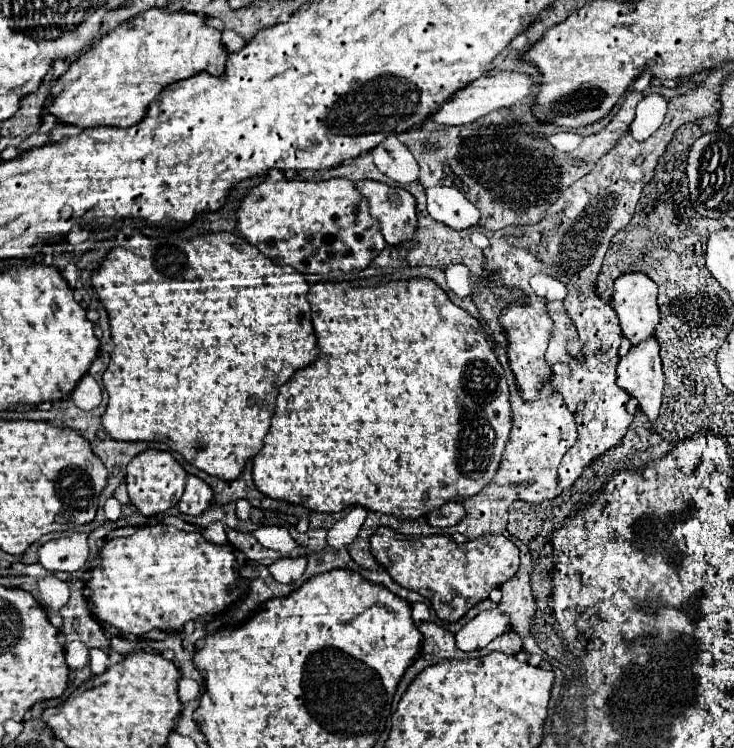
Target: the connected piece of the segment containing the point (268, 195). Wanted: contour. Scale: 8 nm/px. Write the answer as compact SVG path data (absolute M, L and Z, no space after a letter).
M262 179L258 185L248 189L240 207L236 209L236 229L252 245L256 245L266 257L290 265L298 273L320 273L334 275L338 271L356 271L372 263L372 259L386 247L380 233L378 221L370 217L366 199L356 191L354 183L348 179L330 181L270 181Z

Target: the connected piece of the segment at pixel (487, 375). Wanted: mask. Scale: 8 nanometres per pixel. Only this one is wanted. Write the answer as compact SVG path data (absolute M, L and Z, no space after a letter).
M414 277L408 281L388 281L382 285L364 287L352 287L348 281L312 283L306 299L312 307L312 325L320 353L314 363L298 369L292 375L292 379L280 387L272 427L264 437L262 451L252 459L254 485L258 485L258 489L266 497L306 505L310 511L336 513L348 509L350 505L362 505L370 511L380 511L406 519L426 515L426 511L432 511L438 505L444 505L446 501L464 501L466 497L476 495L484 485L488 485L498 469L512 421L508 383L502 375L502 365L498 363L486 335L482 333L480 321L468 315L464 309L456 307L448 299L446 291L442 291L432 279L426 277Z

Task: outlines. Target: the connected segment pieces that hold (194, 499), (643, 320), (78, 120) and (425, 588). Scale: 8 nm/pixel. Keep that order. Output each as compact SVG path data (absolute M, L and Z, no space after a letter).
M188 475L184 495L178 501L178 509L188 515L200 515L210 505L210 499L212 499L210 485L206 485L202 479L194 475Z
M624 273L614 281L612 307L632 345L654 335L660 321L656 297L658 287L646 273Z
M152 7L104 35L72 61L68 71L50 89L48 111L58 121L78 127L130 127L142 121L150 101L166 85L200 71L220 75L224 73L226 57L222 31L210 27L204 15Z
M382 527L372 535L370 549L396 583L418 591L430 601L436 615L450 623L486 599L490 591L510 579L520 565L518 547L504 535L486 535L456 543L446 535L402 535L390 527Z

